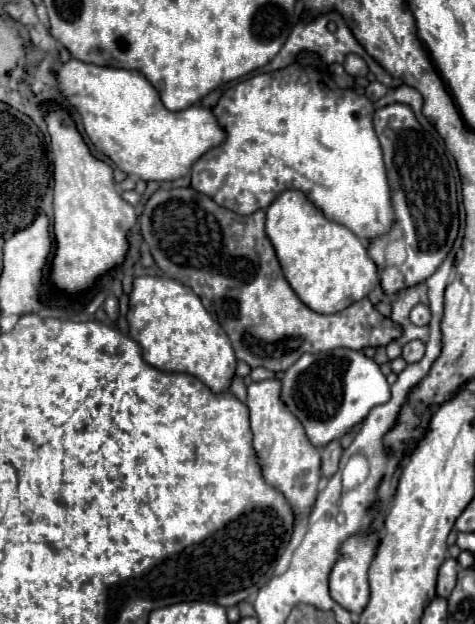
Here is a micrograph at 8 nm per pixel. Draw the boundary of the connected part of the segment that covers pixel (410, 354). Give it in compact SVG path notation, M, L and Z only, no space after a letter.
M411 340L411 342L407 342L407 346L403 346L401 358L407 364L413 364L413 362L419 362L423 358L423 354L425 354L425 344L419 340Z

